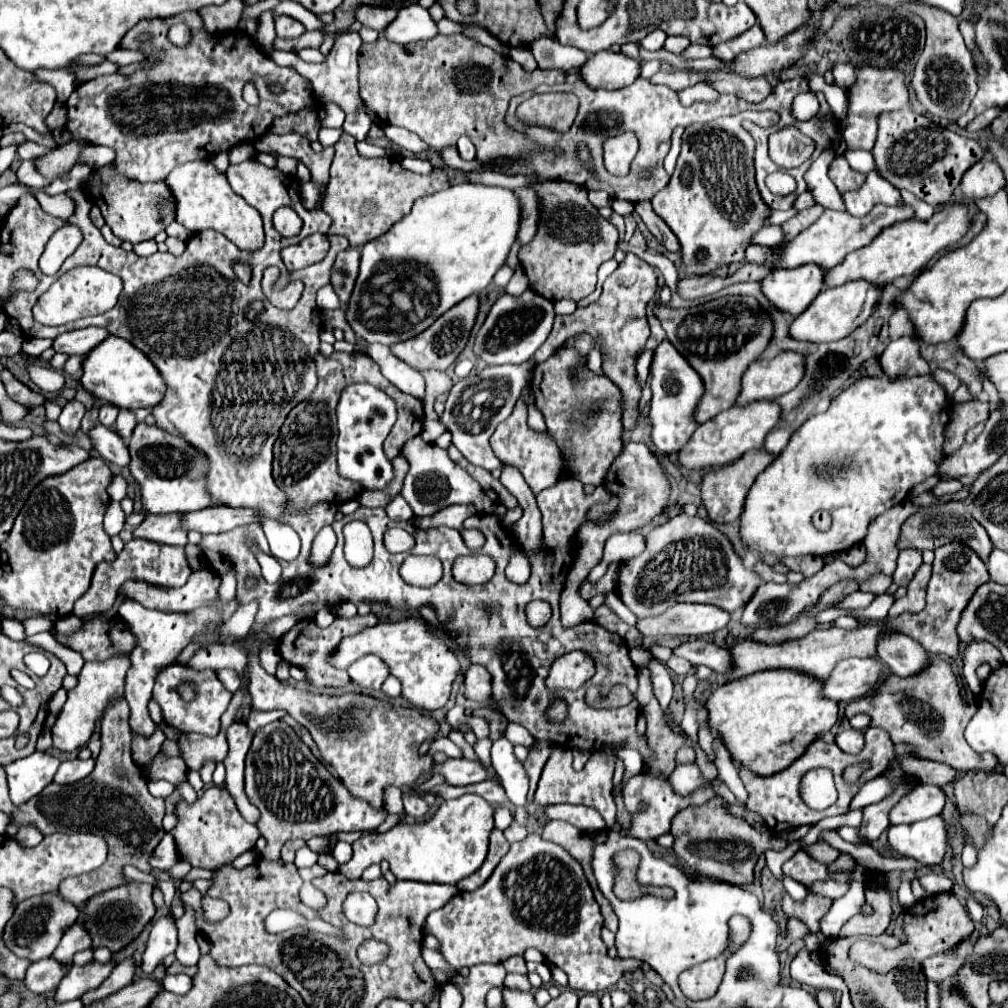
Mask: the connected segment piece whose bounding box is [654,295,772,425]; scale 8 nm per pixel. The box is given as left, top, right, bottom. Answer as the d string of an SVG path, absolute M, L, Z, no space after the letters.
M740 295L720 297L690 309L674 309L664 303L656 303L654 315L666 331L668 341L704 379L704 395L696 407L696 423L702 425L720 411L730 409L740 391L742 373L768 347L772 335L772 321L758 307L756 299Z

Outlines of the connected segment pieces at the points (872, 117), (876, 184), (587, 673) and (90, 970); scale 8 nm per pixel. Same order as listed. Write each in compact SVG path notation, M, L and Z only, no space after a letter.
M868 63L858 67L858 81L848 89L848 115L840 123L846 149L872 151L876 141L876 117L882 111L894 111L908 105L908 87L904 85L904 73L896 69L876 69Z
M870 171L866 177L866 183L858 191L850 191L842 195L846 209L850 215L864 217L872 211L872 205L884 203L884 205L900 205L904 203L900 197L900 191L896 191L894 185L884 181L876 171Z
M570 651L568 655L558 657L546 679L550 691L559 689L576 690L582 687L594 675L594 661L584 651Z
M88 963L84 967L72 965L68 975L60 981L60 987L54 991L54 1001L56 1003L66 1003L66 1001L74 1001L80 999L86 991L96 989L112 971L114 963Z

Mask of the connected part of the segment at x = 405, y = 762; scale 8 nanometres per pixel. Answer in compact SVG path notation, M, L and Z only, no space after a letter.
M250 659L248 691L252 695L252 711L284 709L300 725L304 725L320 747L322 757L336 769L346 789L352 795L366 799L374 807L382 807L382 789L386 785L412 785L420 773L428 771L432 765L432 757L420 755L418 745L426 739L432 739L438 731L438 725L432 717L426 717L416 709L382 703L360 693L326 697L300 691L268 675L260 667L258 659Z

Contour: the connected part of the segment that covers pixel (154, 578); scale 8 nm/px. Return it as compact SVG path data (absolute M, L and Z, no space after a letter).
M132 539L124 545L122 553L114 561L96 565L92 585L86 591L86 595L78 599L78 603L74 605L72 615L80 617L80 619L86 619L86 617L94 617L94 615L102 615L102 613L110 611L114 601L116 601L118 587L126 579L148 581L148 583L166 585L166 587L180 587L180 585L186 583L190 573L192 573L192 569L186 563L184 547L172 547L172 545L160 545L160 543L152 543L152 541L144 541L144 539Z

